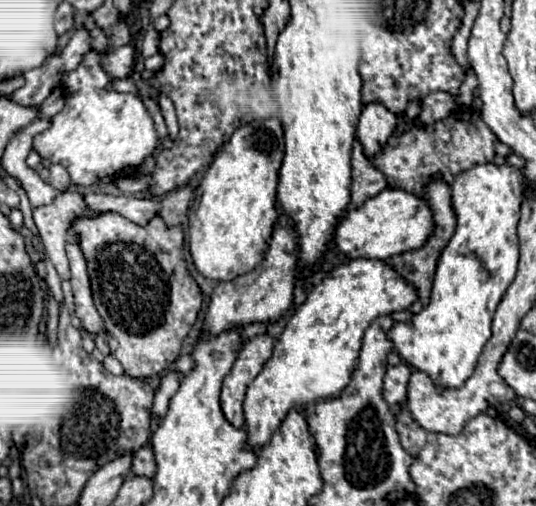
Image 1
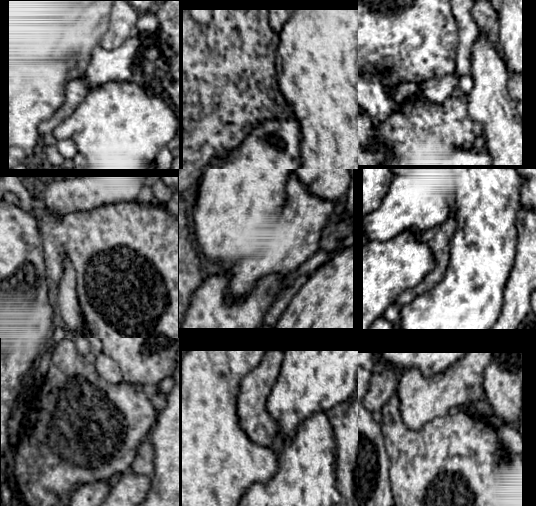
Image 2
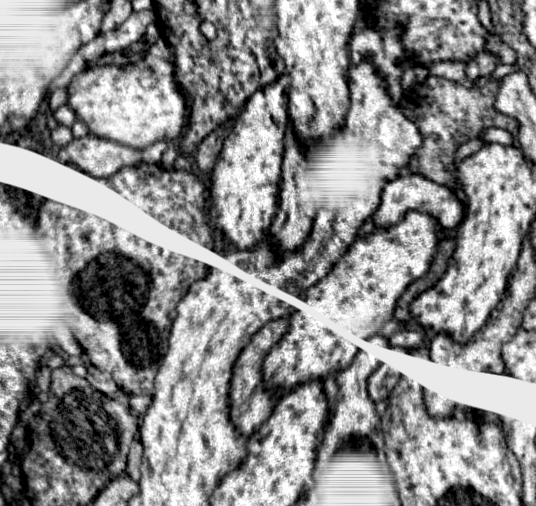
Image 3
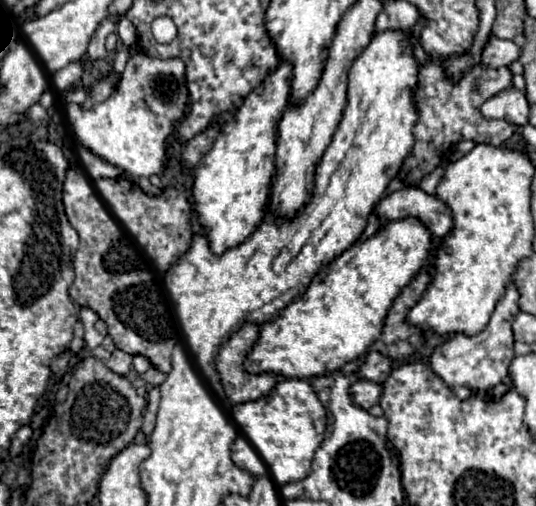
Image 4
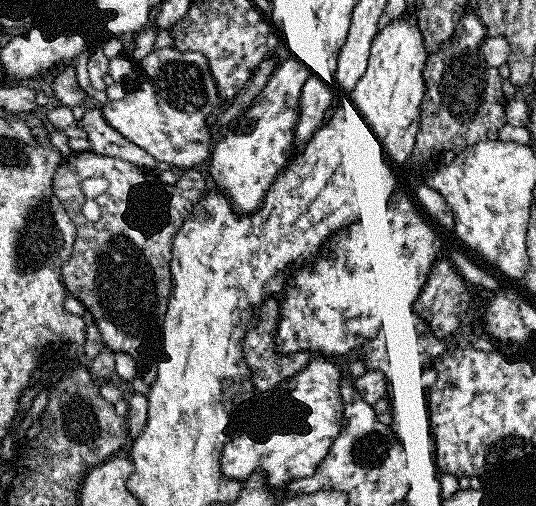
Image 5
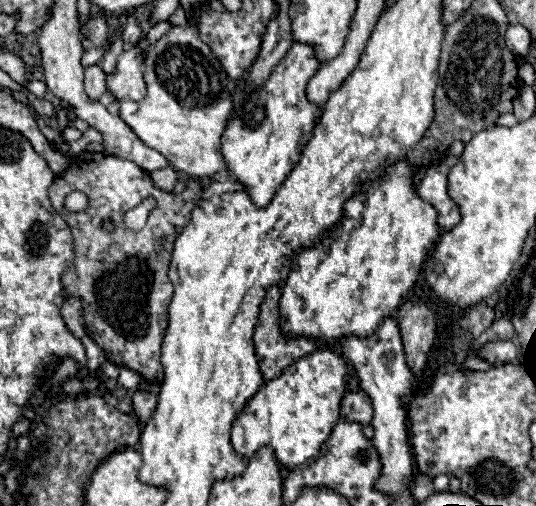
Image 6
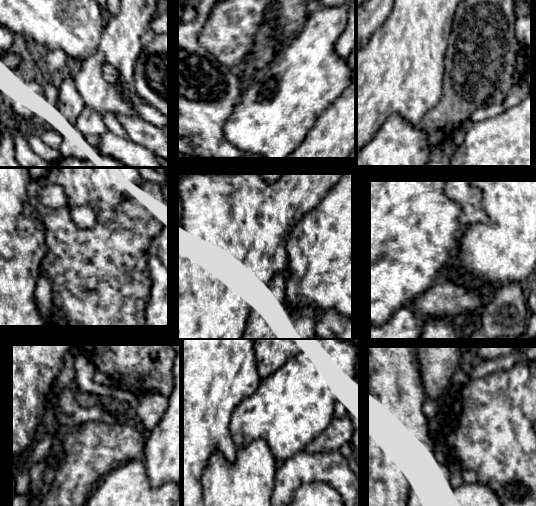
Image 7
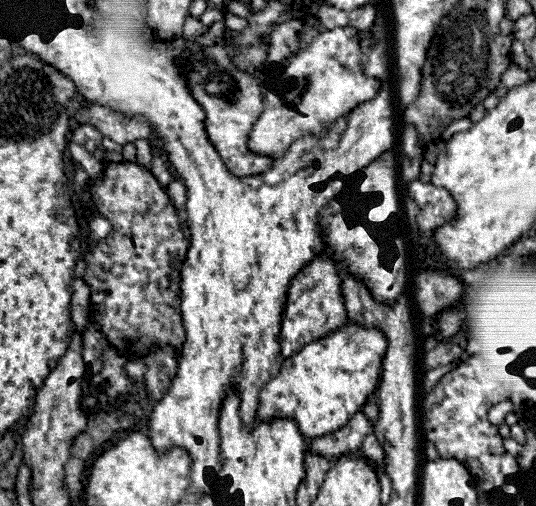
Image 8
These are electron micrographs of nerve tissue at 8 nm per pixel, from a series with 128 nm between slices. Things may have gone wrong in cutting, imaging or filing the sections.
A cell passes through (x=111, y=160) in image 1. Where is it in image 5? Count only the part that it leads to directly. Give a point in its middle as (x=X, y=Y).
(x=164, y=117)

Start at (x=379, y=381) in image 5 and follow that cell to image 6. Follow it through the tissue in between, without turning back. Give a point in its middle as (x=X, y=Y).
(x=356, y=406)

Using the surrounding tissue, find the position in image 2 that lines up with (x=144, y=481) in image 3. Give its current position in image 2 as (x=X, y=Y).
(x=153, y=470)

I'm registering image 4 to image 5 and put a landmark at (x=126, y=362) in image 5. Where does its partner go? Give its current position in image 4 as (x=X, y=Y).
(x=140, y=359)

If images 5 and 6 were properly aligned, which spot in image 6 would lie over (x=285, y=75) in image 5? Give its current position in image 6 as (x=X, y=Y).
(x=282, y=81)

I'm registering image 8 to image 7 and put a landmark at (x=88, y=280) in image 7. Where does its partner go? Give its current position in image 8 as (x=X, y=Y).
(x=121, y=282)

